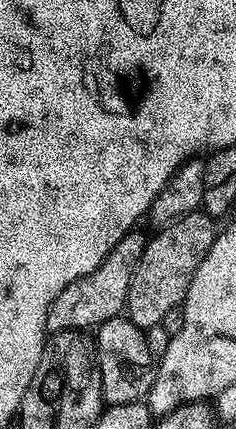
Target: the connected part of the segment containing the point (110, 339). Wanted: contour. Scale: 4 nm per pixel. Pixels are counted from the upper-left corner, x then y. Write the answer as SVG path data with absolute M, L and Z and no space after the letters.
M119 315L97 326L97 333L96 352L103 402L106 405L119 405L143 400L150 392L156 372L156 358L152 351L148 351L144 330L130 322L129 317Z

